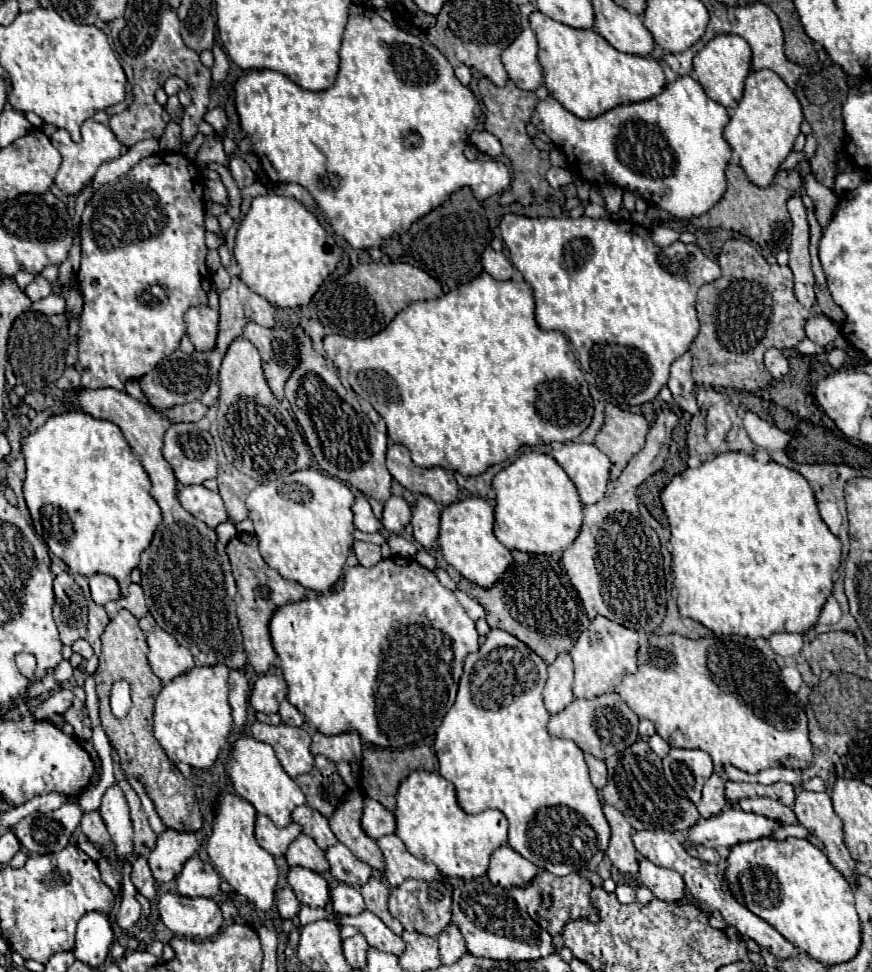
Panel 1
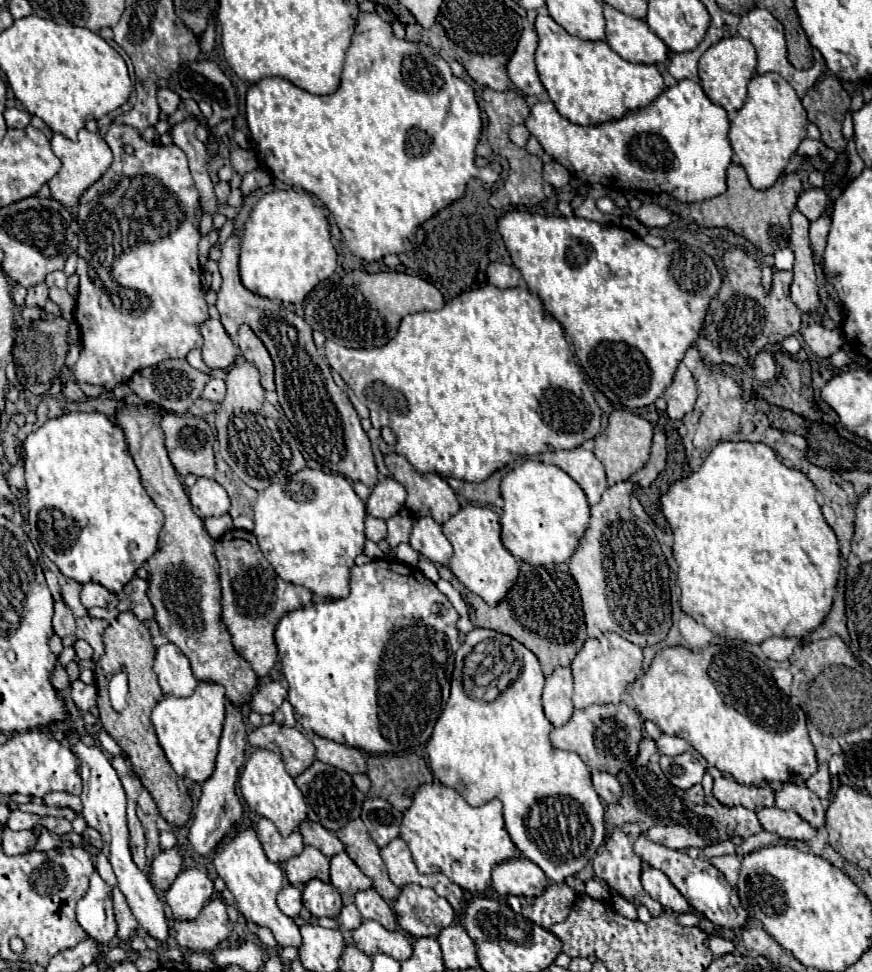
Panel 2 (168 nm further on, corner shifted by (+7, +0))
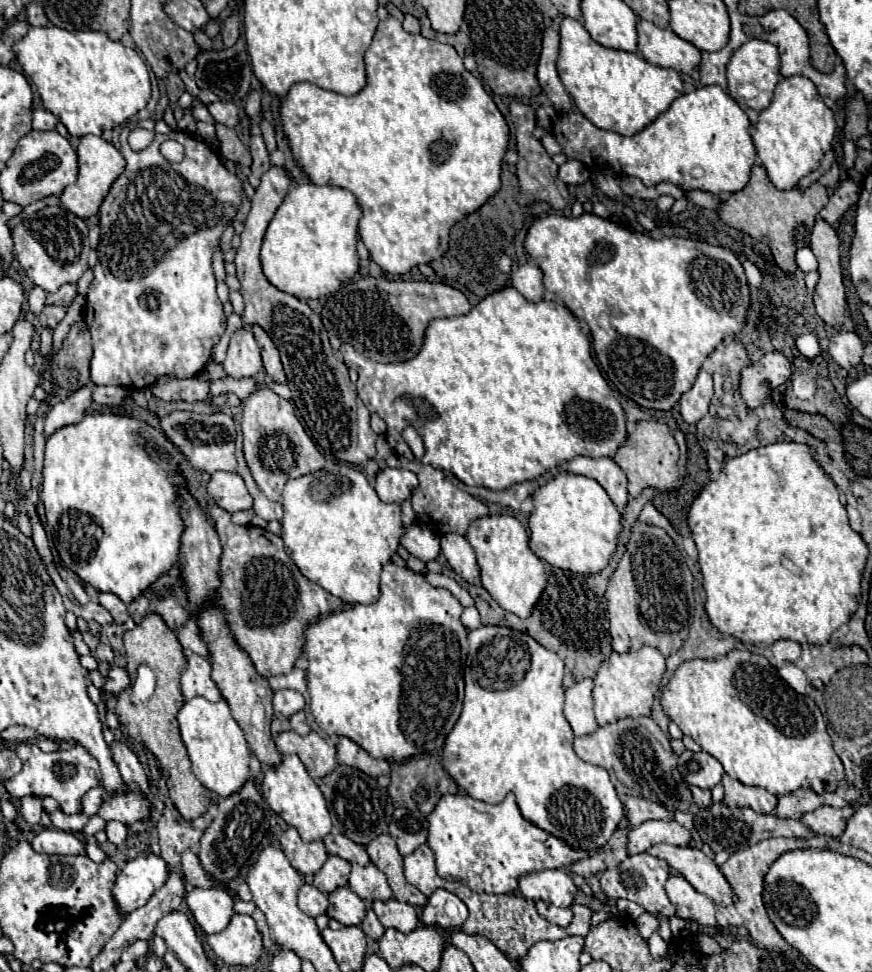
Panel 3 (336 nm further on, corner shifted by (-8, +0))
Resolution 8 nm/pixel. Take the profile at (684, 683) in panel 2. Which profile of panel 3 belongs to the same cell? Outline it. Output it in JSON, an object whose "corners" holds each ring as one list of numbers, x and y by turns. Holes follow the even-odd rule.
{"corners":[[733,649,721,659,691,659,681,663,661,691,665,715,679,725,683,735,693,737,703,751,719,759,725,773,743,785,755,785,783,797,799,787,831,793,843,779,843,763,831,747,831,739,817,709,817,717,805,703,805,695,793,691,761,655]]}

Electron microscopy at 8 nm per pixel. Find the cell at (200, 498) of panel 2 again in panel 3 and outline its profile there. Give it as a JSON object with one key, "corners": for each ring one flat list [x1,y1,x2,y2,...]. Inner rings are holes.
{"corners":[[215,471,207,485,207,493,215,505,225,509,227,513,237,513,253,507,253,499,237,473]]}

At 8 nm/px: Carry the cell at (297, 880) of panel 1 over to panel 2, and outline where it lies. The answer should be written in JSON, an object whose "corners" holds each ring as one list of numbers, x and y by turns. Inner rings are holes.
{"corners":[[312,879,304,885,302,899,304,899,304,907,312,913,312,917,336,919,340,915,340,907,342,907,340,893,332,885,320,879]]}

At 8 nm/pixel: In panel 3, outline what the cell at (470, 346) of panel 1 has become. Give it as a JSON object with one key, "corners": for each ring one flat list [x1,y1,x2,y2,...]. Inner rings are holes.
{"corners":[[513,287,493,291,491,295,481,299,469,313,465,313,461,317,433,319,427,325,423,345,421,345,419,353,413,359,399,361,399,363,379,363,379,361,367,359,359,351,355,351,351,345,341,345,339,351,343,355,345,365,359,373,357,391,359,391,361,401,365,403,365,407,371,413,377,413,387,423,387,443,391,445,391,449,395,447,395,443,391,443,391,435,397,435,395,431,399,431,399,437,401,437,403,427,411,425,411,427,417,429,417,433,421,435,421,439,425,443,425,455,423,455,421,461,435,467,435,469,451,471,465,485,483,485,487,489,507,489,507,487,511,487,515,483,535,479,541,473,549,471,551,467,557,467,561,461,571,461,575,455,611,457,617,451,617,447,623,445,623,439,627,437,627,433,625,433,625,413,623,413,617,397,613,395,611,387,605,383,601,371,597,369,597,365,595,365,595,361,591,357,589,339,581,331,579,321,573,317,573,313,565,305,561,305,557,301,531,303,519,291,515,291]]}

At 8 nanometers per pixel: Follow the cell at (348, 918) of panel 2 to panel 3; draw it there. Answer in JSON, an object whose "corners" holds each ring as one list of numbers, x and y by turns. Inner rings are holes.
{"corners":[[367,911,365,919,363,919,363,923,361,923,361,929,363,929,365,935,369,935,369,937,373,937,373,939,379,939,379,937,383,935,383,931,385,931,385,927,379,923,375,911]]}

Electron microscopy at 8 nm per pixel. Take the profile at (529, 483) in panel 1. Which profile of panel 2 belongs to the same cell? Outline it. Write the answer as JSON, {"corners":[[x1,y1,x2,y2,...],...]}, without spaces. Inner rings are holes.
{"corners":[[528,459,502,479,500,491,504,499,500,517,504,547,528,565,570,561,590,519,590,505,580,485,560,467]]}

